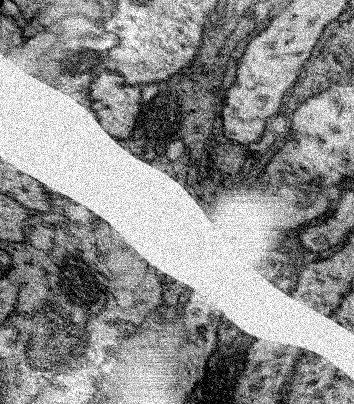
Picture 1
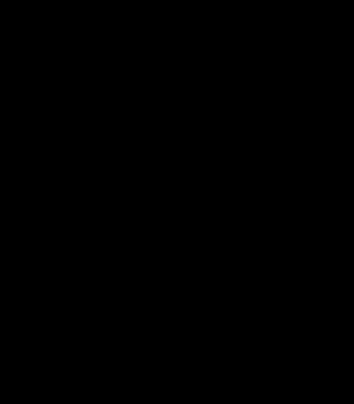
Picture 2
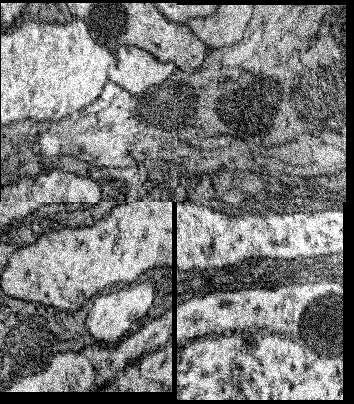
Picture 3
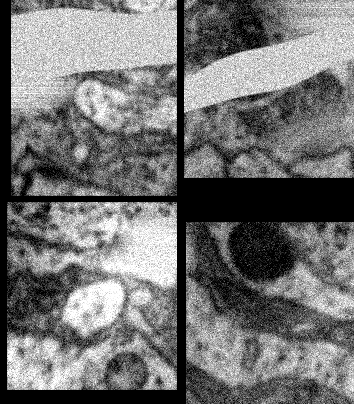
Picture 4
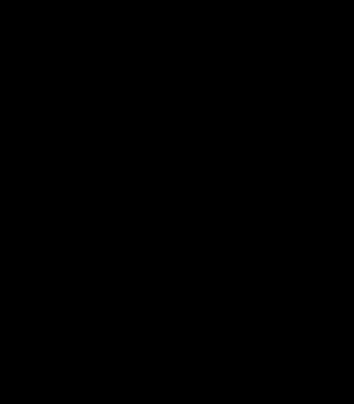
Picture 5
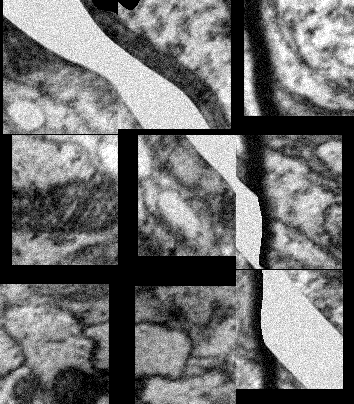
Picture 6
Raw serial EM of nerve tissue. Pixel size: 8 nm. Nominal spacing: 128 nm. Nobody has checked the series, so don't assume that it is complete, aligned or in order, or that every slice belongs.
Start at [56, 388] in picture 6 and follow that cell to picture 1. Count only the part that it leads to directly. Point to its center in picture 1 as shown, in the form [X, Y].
[75, 62]

